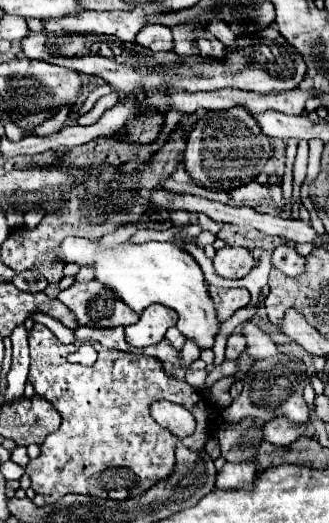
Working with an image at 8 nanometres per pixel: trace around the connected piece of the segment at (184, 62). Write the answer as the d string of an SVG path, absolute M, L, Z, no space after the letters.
M271 27L271 39L265 37L239 37L239 49L227 51L225 61L215 61L209 57L179 57L171 53L151 53L137 43L123 43L119 39L107 39L103 35L43 35L29 33L21 43L21 51L27 59L41 59L53 65L73 69L83 75L95 75L105 79L115 91L137 93L143 89L155 89L167 83L171 89L185 91L215 91L223 87L239 87L255 93L281 93L297 89L305 79L307 65L303 57L279 35L279 29Z

